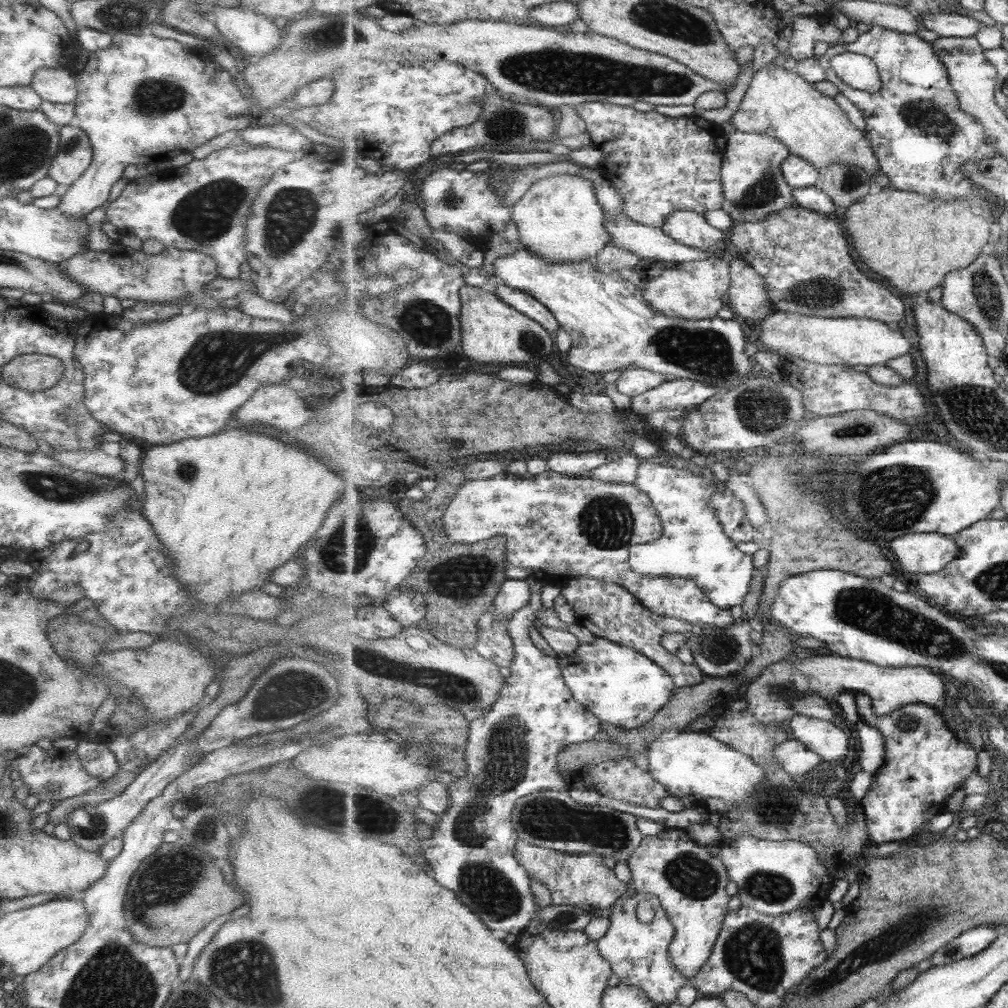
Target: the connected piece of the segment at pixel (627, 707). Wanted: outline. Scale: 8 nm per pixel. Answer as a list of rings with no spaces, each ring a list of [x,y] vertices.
[[[600,637],[593,642],[580,642],[573,652],[561,656],[560,664],[575,700],[594,712],[602,723],[621,728],[633,729],[650,723],[678,687],[670,673],[651,657]]]

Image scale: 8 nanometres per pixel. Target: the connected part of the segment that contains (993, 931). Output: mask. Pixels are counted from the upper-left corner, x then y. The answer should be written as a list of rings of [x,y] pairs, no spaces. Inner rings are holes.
[[[997,924],[981,925],[962,932],[961,936],[932,955],[930,960],[932,966],[949,966],[949,964],[972,958],[972,956],[986,951],[997,940],[998,927]]]

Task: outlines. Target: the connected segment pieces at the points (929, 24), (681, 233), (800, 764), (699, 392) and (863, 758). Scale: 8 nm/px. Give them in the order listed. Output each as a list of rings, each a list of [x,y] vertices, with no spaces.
[[[919,13],[925,29],[935,32],[939,37],[975,37],[985,26],[972,18],[970,14],[962,16],[957,13],[935,14]]]
[[[677,211],[670,214],[667,217],[666,223],[663,225],[665,233],[667,233],[671,238],[683,242],[689,246],[694,246],[695,248],[700,248],[701,250],[712,250],[714,244],[717,244],[719,240],[725,238],[725,231],[715,228],[708,220],[704,213],[695,211]]]
[[[791,739],[775,746],[774,755],[777,756],[782,768],[798,779],[801,779],[807,772],[811,772],[823,760],[820,754],[809,750],[806,744],[797,739]]]
[[[673,380],[632,399],[631,411],[639,416],[655,411],[688,411],[701,406],[713,396],[721,394],[721,389],[707,385],[703,381]]]
[[[863,720],[856,723],[860,740],[860,766],[865,772],[876,773],[886,759],[886,742],[881,731]]]

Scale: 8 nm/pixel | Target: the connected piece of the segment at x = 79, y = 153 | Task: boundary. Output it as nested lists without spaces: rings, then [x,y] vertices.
[[[79,127],[58,128],[57,152],[47,169],[47,176],[56,182],[53,192],[61,196],[91,163],[92,150],[88,138]]]

